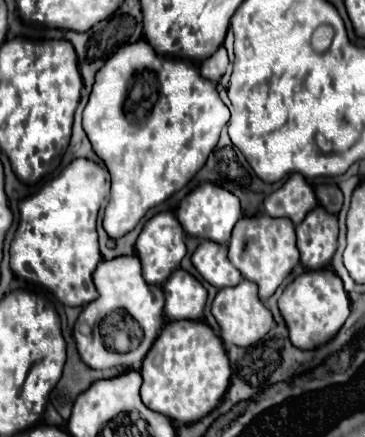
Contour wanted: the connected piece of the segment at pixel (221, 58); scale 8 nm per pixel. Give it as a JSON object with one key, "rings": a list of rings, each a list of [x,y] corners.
{"rings":[[[220,47],[212,57],[208,57],[206,61],[202,61],[200,65],[200,75],[206,77],[208,81],[212,83],[218,83],[220,77],[226,73],[226,67],[228,67],[228,53],[224,47]]]}

